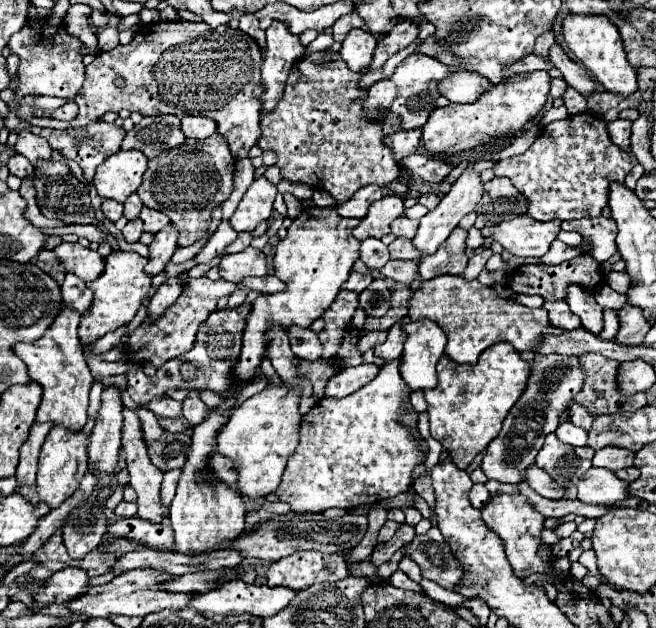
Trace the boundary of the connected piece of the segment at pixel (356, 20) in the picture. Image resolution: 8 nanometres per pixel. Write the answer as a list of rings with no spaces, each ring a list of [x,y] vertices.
[[[348,13],[348,15],[342,15],[340,19],[336,19],[336,23],[334,23],[334,27],[332,27],[334,41],[338,41],[338,43],[340,43],[340,41],[348,35],[348,31],[350,31],[350,29],[354,29],[354,27],[364,29],[364,21],[362,21],[356,13]]]

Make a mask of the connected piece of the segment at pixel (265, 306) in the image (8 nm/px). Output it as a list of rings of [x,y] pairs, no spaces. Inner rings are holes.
[[[304,207],[302,213],[288,227],[288,235],[276,245],[274,255],[274,271],[276,277],[282,279],[288,287],[282,293],[262,295],[252,303],[252,311],[246,321],[244,345],[238,361],[238,369],[234,371],[236,383],[246,385],[260,367],[260,359],[266,355],[264,331],[268,323],[278,323],[284,329],[290,325],[310,327],[314,319],[318,319],[336,299],[342,283],[348,279],[354,261],[358,259],[360,241],[352,235],[352,229],[360,223],[354,217],[342,217],[338,207]]]

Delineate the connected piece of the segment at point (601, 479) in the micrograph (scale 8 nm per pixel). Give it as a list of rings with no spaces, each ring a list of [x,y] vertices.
[[[592,467],[588,473],[578,481],[578,499],[588,505],[620,505],[626,497],[630,497],[628,481],[616,477],[614,471]]]

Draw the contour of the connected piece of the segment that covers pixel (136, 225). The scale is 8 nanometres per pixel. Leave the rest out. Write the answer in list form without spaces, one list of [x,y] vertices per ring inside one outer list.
[[[134,219],[134,221],[128,221],[126,227],[122,229],[122,235],[128,243],[134,243],[140,239],[140,233],[142,233],[142,221],[140,219]]]

